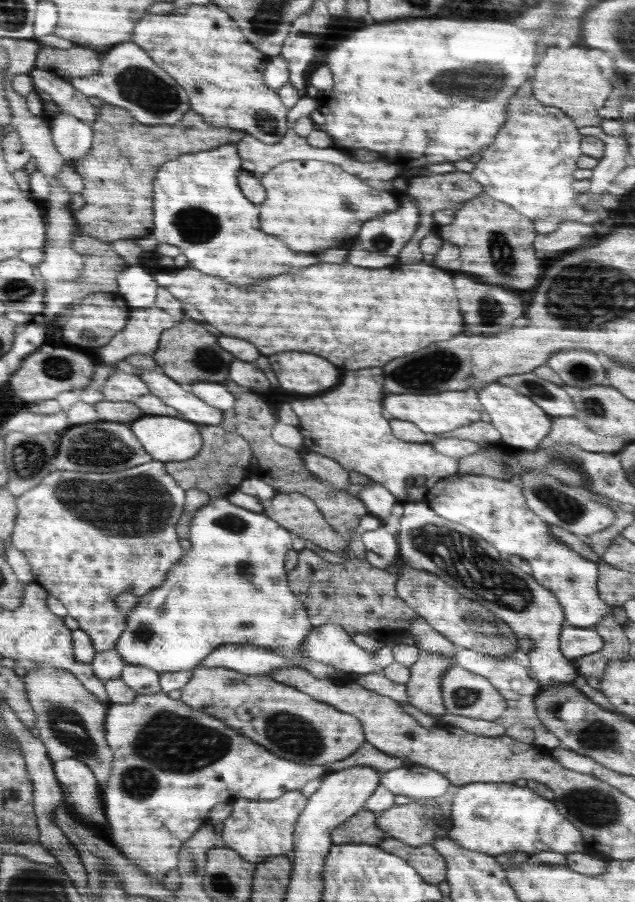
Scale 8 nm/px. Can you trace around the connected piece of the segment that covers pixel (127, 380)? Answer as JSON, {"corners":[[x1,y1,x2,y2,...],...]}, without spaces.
{"corners":[[118,372,108,378,108,382,102,388,102,394,110,402,134,402,140,396,148,394,148,388,138,376]]}

